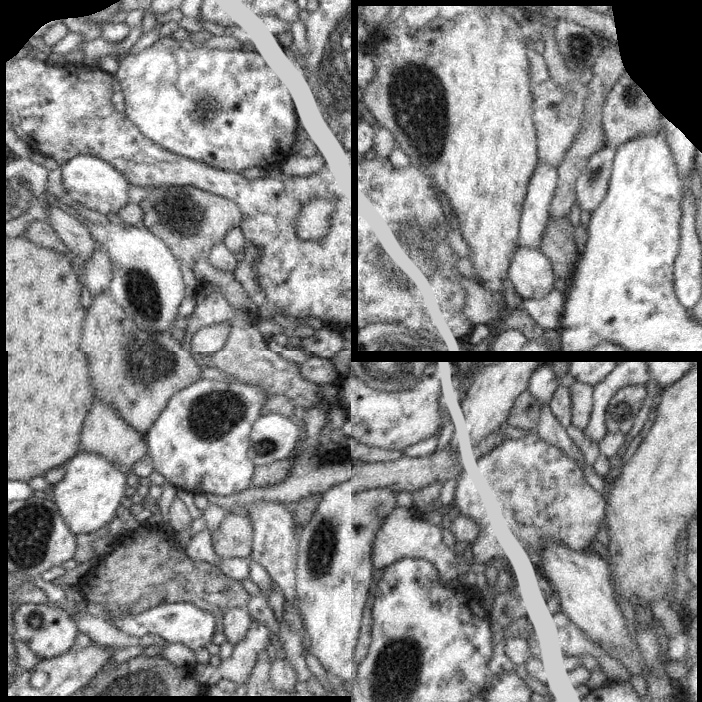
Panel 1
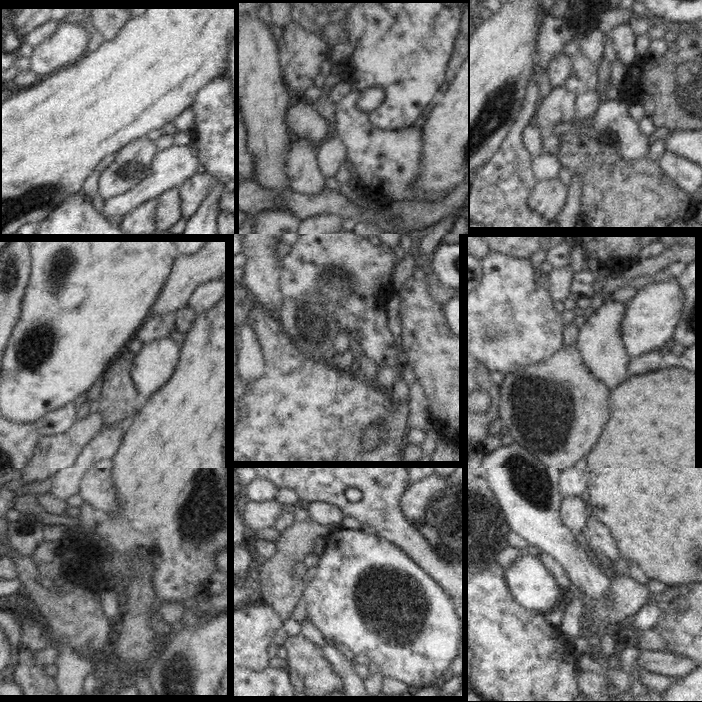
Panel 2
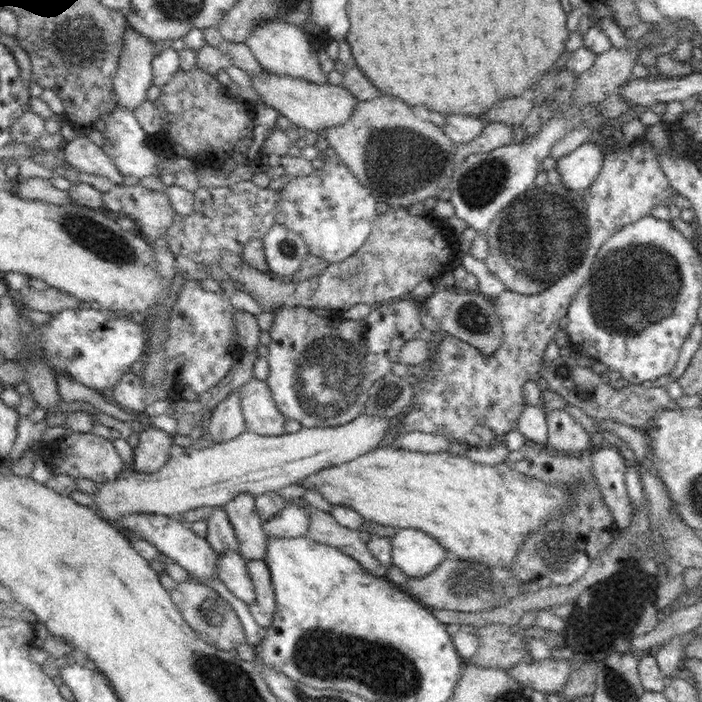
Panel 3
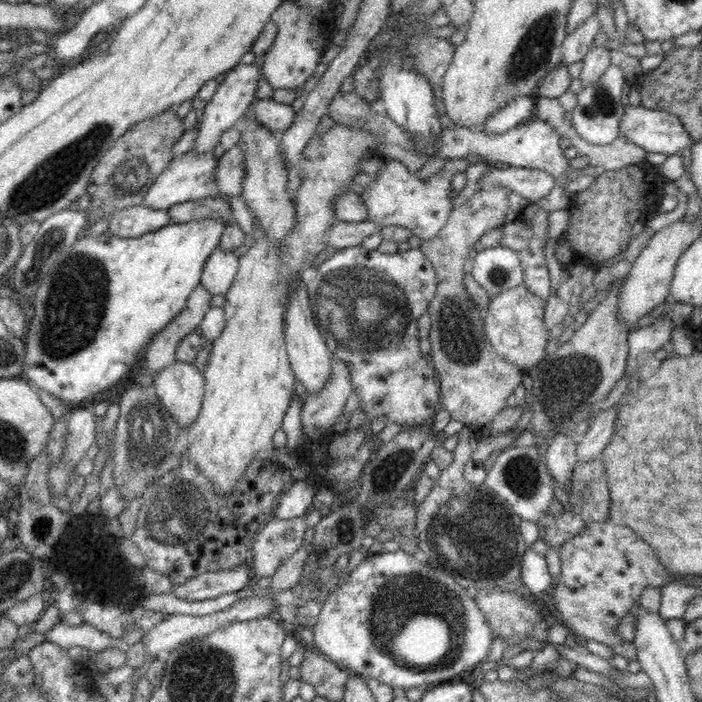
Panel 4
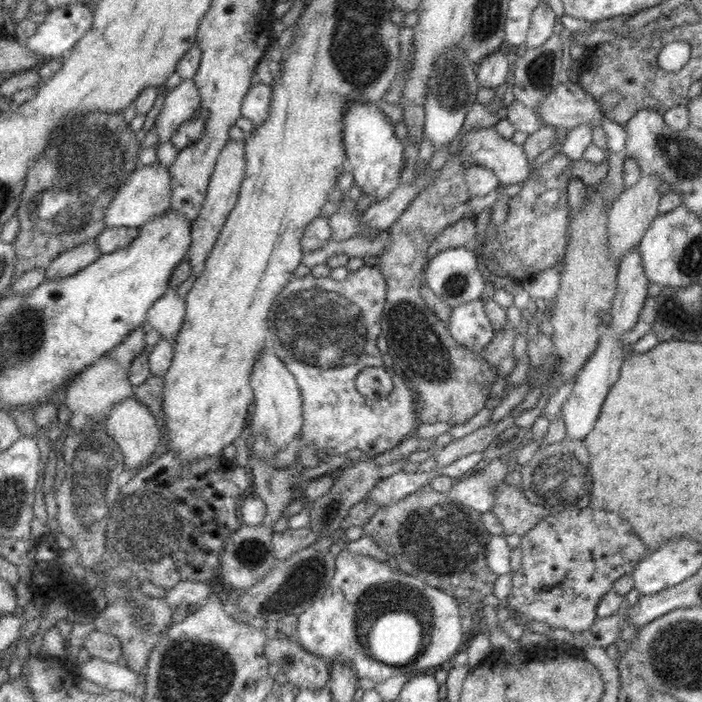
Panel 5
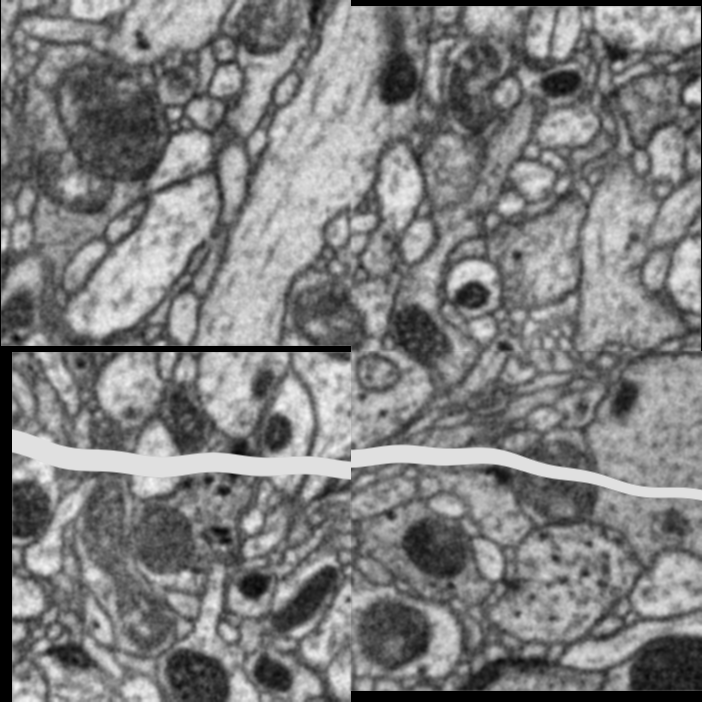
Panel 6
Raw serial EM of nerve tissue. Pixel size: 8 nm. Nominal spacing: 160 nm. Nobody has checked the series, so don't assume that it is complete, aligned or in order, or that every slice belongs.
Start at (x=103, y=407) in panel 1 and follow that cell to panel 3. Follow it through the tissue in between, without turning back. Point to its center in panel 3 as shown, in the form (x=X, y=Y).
(x=317, y=107)

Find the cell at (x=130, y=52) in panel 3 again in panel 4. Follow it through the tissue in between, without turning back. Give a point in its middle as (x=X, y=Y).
(x=657, y=132)

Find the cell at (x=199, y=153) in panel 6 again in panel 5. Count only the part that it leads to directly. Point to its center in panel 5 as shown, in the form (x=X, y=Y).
(x=147, y=193)

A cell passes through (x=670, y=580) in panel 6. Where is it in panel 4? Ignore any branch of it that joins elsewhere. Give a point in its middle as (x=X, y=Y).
(x=675, y=597)

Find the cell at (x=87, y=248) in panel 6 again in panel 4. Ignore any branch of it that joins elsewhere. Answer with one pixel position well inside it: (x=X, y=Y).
(x=136, y=221)

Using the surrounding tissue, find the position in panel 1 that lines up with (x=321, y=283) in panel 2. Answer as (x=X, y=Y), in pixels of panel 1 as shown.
(x=388, y=386)

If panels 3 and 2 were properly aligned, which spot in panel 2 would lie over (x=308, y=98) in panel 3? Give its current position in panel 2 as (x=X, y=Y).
(x=621, y=323)

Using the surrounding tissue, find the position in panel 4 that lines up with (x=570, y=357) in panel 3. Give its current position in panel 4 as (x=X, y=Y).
(x=355, y=551)

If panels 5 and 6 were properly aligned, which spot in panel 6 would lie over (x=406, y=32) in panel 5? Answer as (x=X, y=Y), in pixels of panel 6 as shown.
(x=434, y=51)

